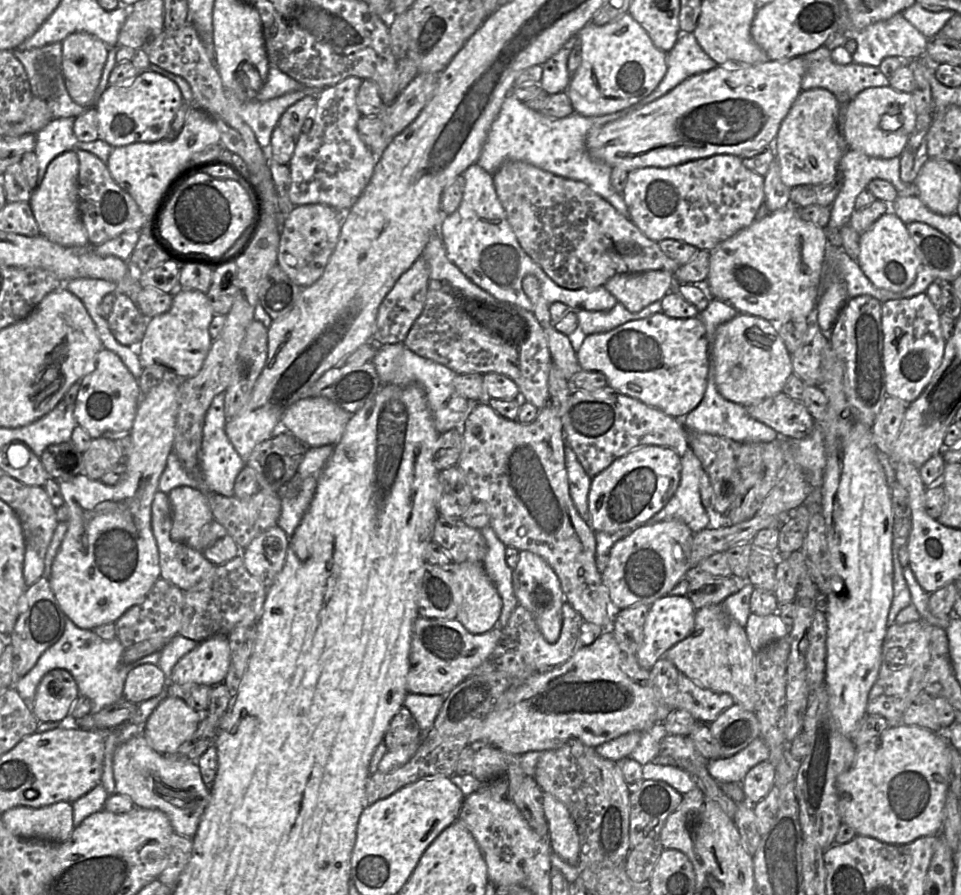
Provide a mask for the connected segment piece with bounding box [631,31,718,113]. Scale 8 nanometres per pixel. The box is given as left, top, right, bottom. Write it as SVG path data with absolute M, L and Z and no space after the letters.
M694 31L682 33L667 53L667 71L654 91L631 106L631 113L664 96L687 78L714 69L718 64L698 44Z

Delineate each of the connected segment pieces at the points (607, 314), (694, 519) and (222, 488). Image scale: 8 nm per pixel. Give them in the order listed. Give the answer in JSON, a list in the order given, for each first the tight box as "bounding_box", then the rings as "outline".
[{"bounding_box":[574,301,662,335],"outline":[[[656,301],[638,313],[629,312],[621,303],[608,311],[574,311],[579,329],[586,335],[609,332],[634,320],[645,319],[662,312],[661,302]]]},{"bounding_box":[647,448,713,533],"outline":[[[689,448],[681,457],[680,483],[675,493],[667,504],[647,521],[647,525],[676,519],[684,522],[694,533],[708,528],[713,523],[713,514],[701,502],[699,481],[702,472],[701,462]]]},{"bounding_box":[200,392,245,496],"outline":[[[225,392],[216,395],[208,408],[202,431],[202,447],[200,452],[200,471],[203,484],[210,490],[226,496],[234,496],[234,483],[237,475],[245,467],[245,461],[231,444],[225,426],[227,418],[224,411]]]}]

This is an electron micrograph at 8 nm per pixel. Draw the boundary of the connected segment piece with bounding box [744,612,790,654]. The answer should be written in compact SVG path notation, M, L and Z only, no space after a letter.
M751 612L744 628L755 654L768 643L788 635L790 629L778 612L766 616Z

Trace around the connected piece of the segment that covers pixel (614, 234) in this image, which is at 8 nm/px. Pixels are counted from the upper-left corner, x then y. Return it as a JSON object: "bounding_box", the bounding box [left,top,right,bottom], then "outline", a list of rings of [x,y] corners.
{"bounding_box":[493,161,679,290],"outline":[[[506,161],[493,174],[493,181],[496,193],[503,208],[505,209],[507,219],[515,233],[521,247],[535,263],[549,276],[557,285],[568,290],[595,289],[602,287],[606,282],[616,276],[625,274],[639,274],[648,271],[668,271],[672,274],[679,268],[679,264],[667,257],[660,249],[658,243],[648,239],[637,226],[628,218],[621,215],[605,199],[594,193],[588,185],[583,182],[556,176],[550,172],[544,171],[531,164],[521,161]]]}

